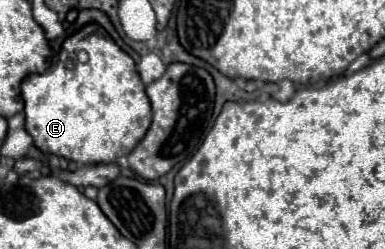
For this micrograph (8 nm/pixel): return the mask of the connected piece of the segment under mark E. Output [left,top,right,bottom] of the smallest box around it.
[22,24,152,164]

